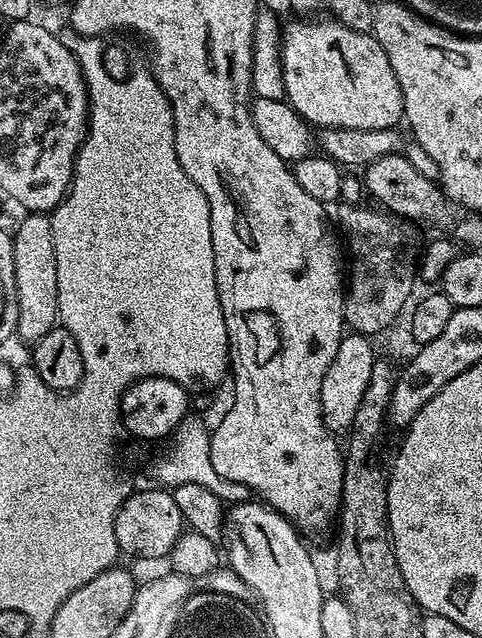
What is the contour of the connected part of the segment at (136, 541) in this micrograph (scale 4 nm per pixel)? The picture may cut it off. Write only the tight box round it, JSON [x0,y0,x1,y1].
[114,486,184,560]

